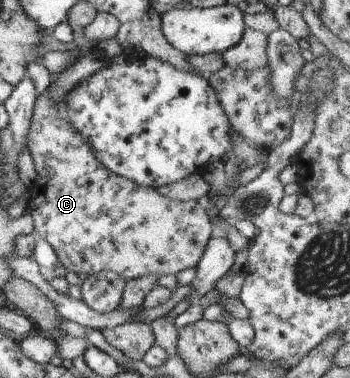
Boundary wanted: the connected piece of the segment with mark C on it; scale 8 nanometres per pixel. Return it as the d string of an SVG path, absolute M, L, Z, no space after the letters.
M50 88L46 89L35 98L34 106L32 109L32 116L30 116L30 130L28 130L28 152L34 165L36 180L32 181L30 190L28 191L29 198L25 203L26 214L30 215L33 224L33 233L35 236L42 237L54 250L58 262L68 271L75 274L96 274L101 271L114 272L118 274L120 278L125 281L131 278L138 278L138 276L146 276L146 274L158 274L158 277L166 274L178 274L181 270L188 268L196 268L206 242L210 236L210 213L208 213L202 201L175 201L162 196L157 189L144 188L144 186L135 185L134 182L126 180L121 176L110 174L96 158L94 158L93 150L90 150L90 146L86 140L80 138L80 134L74 134L73 130L70 130L70 118L68 118L68 110L66 110L66 96L65 93L62 98L50 98Z

